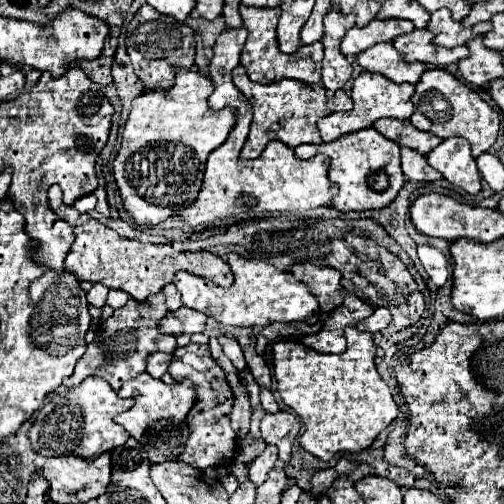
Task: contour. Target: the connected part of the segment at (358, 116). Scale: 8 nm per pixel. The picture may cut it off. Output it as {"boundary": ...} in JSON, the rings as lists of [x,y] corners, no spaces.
{"boundary":[[[363,72],[355,78],[353,82],[353,88],[351,88],[351,98],[355,102],[355,108],[349,110],[349,112],[335,112],[331,116],[325,116],[321,118],[321,122],[317,124],[319,128],[319,134],[323,138],[323,142],[333,142],[345,134],[351,134],[351,132],[357,132],[357,130],[363,130],[363,128],[369,128],[373,126],[375,120],[379,118],[399,118],[399,120],[405,120],[413,114],[413,102],[411,102],[411,96],[415,94],[415,86],[413,84],[395,84],[391,82],[389,78],[385,78],[383,74],[377,74],[377,72]]]}

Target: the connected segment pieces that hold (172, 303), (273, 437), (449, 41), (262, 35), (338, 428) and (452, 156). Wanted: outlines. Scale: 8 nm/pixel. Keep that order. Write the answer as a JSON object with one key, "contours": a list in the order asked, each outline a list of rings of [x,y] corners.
{"contours":[[[[169,284],[169,286],[165,286],[165,296],[167,296],[167,308],[169,310],[179,310],[181,306],[183,306],[183,302],[181,302],[181,294],[179,294],[179,290],[175,288],[175,284]]],[[[275,412],[275,414],[265,414],[261,420],[261,436],[267,444],[275,444],[279,448],[279,460],[285,464],[291,458],[291,446],[295,436],[299,434],[301,424],[299,418],[293,416],[291,412]]],[[[441,8],[431,14],[431,22],[429,22],[427,30],[437,32],[437,36],[435,36],[437,46],[455,48],[455,46],[467,44],[471,38],[487,34],[491,30],[491,22],[479,22],[473,28],[465,28],[461,22],[451,18],[451,12],[447,8]]],[[[241,6],[243,26],[249,30],[241,64],[247,68],[247,74],[257,84],[271,84],[279,82],[283,78],[299,80],[305,84],[317,84],[321,82],[321,60],[323,60],[323,44],[313,42],[311,46],[299,48],[295,54],[283,54],[277,44],[277,20],[281,16],[281,8],[253,8],[253,6]]],[[[347,326],[345,338],[347,350],[343,354],[321,354],[299,340],[273,344],[273,370],[281,400],[305,424],[301,448],[321,460],[331,460],[337,452],[369,448],[399,412],[389,386],[377,374],[373,334]]],[[[447,138],[433,152],[427,154],[429,164],[443,174],[451,184],[469,194],[479,194],[481,176],[471,156],[471,146],[465,138]]]]}

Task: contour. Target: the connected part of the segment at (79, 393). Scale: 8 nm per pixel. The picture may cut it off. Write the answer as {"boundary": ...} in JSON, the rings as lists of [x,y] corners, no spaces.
{"boundary":[[[89,376],[71,390],[53,392],[47,396],[47,402],[39,408],[37,418],[29,430],[31,446],[41,456],[81,454],[85,458],[93,458],[101,452],[109,452],[129,440],[127,430],[117,426],[113,418],[131,406],[133,402],[119,398],[103,378]]]}

